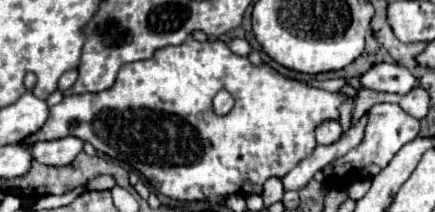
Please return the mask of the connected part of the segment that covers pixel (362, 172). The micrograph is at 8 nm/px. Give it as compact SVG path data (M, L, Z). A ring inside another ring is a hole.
M375 104L369 110L369 122L365 128L365 138L363 142L353 148L351 152L347 152L343 158L335 160L331 166L325 168L325 174L329 176L327 182L335 180L335 182L355 182L363 176L371 178L375 174L379 174L379 170L383 170L389 160L395 156L395 152L399 152L399 148L407 142L411 142L413 138L419 136L419 120L409 116L399 104Z

